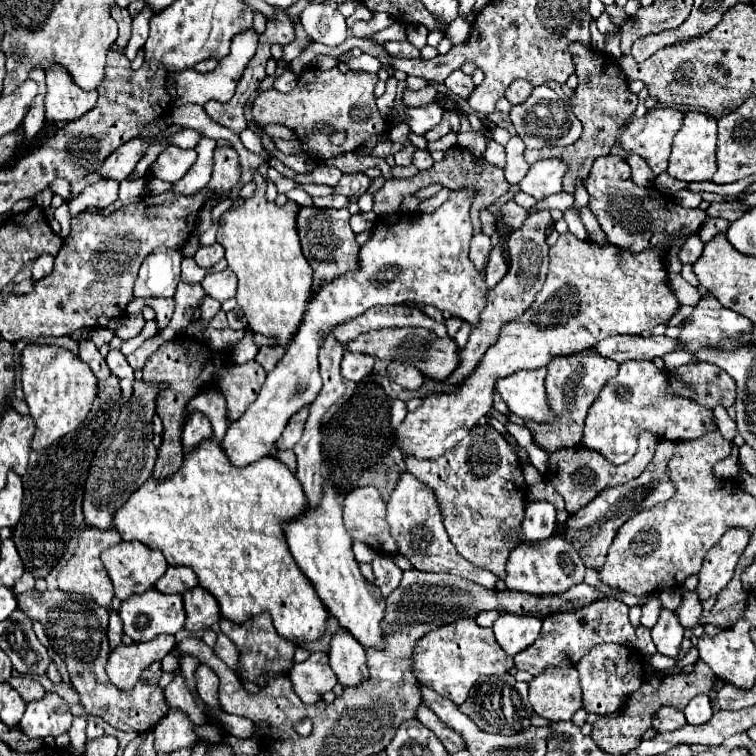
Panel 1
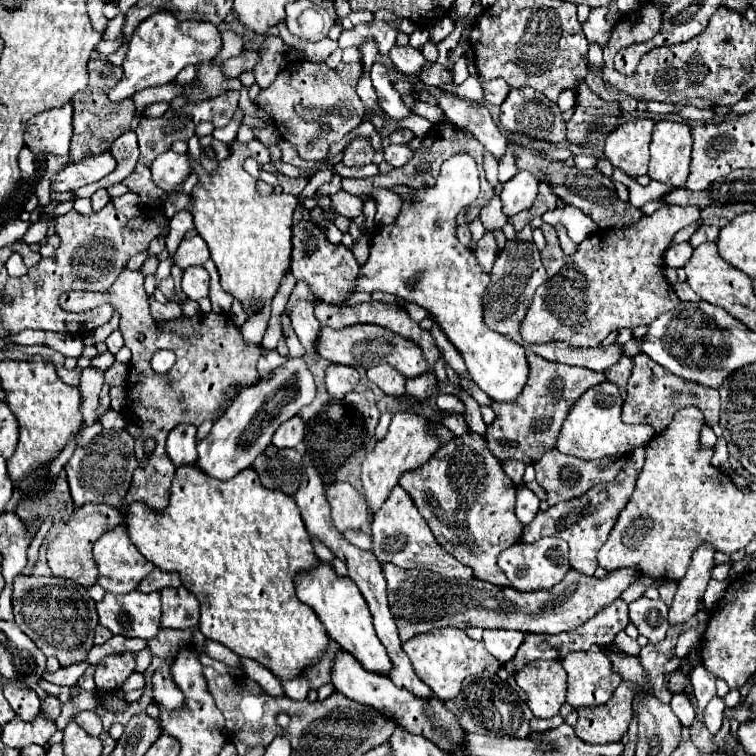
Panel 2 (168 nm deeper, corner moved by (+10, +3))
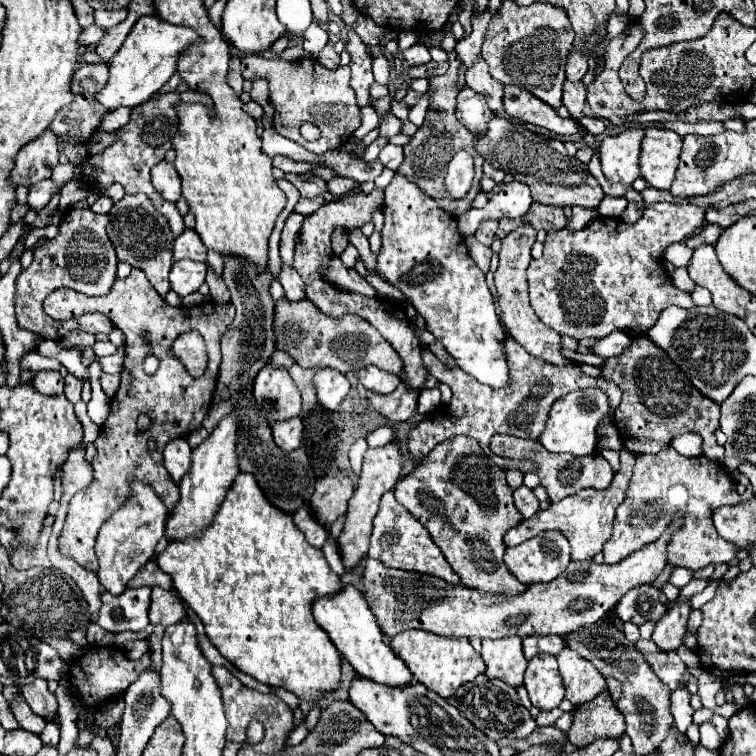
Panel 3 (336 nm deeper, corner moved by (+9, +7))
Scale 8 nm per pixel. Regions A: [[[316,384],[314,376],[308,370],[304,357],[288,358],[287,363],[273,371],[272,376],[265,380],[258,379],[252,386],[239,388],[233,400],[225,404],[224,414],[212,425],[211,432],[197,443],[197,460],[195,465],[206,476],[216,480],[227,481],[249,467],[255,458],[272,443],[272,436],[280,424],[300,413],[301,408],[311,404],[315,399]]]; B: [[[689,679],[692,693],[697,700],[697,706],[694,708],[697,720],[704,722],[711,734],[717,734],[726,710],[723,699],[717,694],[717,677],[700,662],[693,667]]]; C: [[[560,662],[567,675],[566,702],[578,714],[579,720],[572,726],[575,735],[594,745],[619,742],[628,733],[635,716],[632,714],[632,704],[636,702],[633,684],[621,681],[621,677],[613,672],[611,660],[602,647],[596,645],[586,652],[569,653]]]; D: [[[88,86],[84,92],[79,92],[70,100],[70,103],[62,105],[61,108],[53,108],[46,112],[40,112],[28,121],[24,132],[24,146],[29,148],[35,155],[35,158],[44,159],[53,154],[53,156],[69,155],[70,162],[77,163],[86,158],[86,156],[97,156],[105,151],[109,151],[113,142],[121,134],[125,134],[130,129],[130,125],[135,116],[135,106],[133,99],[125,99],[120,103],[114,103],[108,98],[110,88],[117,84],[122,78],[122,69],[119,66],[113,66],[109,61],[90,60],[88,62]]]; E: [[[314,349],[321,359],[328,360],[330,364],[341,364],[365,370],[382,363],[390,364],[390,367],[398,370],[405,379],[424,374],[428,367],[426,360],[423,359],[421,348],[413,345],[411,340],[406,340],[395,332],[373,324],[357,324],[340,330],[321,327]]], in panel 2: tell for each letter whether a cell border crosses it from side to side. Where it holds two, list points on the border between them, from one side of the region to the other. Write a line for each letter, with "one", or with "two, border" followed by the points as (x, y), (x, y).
A: one
B: two, border (718, 695), (704, 708), (704, 721)
C: two, border (622, 681), (604, 703), (575, 708)
D: two, border (71, 103), (72, 132), (68, 153)
E: one

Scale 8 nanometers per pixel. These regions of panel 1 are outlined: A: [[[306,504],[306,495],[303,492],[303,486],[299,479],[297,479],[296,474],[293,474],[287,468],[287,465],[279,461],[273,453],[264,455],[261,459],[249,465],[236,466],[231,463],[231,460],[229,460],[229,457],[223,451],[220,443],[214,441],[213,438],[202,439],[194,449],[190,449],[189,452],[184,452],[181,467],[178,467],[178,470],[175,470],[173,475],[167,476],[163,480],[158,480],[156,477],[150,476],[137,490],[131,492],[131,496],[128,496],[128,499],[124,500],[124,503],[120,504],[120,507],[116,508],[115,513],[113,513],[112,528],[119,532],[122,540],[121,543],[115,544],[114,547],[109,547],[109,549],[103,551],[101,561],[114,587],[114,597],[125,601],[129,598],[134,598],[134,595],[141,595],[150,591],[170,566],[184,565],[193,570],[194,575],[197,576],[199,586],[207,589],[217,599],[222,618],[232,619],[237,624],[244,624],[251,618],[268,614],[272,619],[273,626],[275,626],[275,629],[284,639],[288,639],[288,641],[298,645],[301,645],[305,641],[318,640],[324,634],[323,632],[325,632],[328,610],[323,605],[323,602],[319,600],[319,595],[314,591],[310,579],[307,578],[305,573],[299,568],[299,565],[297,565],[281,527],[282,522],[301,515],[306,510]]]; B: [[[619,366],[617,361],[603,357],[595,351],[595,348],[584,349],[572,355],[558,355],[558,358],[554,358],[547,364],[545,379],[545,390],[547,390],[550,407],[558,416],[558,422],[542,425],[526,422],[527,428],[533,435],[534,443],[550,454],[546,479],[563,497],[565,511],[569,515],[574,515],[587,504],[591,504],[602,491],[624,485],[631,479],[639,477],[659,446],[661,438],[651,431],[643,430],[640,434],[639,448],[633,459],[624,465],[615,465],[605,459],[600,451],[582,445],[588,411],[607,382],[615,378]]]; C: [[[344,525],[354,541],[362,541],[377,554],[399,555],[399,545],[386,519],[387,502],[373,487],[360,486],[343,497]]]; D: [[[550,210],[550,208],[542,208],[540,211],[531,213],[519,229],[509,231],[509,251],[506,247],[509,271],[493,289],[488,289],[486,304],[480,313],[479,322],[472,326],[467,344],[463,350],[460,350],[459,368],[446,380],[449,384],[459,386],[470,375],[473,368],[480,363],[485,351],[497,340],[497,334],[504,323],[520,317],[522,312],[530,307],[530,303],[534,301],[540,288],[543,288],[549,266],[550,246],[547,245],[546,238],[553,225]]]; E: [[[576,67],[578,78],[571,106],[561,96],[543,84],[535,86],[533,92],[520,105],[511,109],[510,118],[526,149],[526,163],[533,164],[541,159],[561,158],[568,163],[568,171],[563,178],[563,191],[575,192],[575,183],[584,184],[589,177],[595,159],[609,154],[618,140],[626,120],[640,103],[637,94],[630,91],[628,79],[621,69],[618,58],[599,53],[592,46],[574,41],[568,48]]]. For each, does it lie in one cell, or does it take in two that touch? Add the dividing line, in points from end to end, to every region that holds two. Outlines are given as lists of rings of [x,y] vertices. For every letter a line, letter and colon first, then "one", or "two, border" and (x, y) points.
A: two, border (121, 540), (136, 539), (152, 548), (156, 548), (170, 565)
B: two, border (581, 444), (562, 446), (550, 454)
C: one
D: one
E: two, border (571, 106), (572, 112), (581, 123), (581, 131), (576, 140), (563, 146), (526, 148)

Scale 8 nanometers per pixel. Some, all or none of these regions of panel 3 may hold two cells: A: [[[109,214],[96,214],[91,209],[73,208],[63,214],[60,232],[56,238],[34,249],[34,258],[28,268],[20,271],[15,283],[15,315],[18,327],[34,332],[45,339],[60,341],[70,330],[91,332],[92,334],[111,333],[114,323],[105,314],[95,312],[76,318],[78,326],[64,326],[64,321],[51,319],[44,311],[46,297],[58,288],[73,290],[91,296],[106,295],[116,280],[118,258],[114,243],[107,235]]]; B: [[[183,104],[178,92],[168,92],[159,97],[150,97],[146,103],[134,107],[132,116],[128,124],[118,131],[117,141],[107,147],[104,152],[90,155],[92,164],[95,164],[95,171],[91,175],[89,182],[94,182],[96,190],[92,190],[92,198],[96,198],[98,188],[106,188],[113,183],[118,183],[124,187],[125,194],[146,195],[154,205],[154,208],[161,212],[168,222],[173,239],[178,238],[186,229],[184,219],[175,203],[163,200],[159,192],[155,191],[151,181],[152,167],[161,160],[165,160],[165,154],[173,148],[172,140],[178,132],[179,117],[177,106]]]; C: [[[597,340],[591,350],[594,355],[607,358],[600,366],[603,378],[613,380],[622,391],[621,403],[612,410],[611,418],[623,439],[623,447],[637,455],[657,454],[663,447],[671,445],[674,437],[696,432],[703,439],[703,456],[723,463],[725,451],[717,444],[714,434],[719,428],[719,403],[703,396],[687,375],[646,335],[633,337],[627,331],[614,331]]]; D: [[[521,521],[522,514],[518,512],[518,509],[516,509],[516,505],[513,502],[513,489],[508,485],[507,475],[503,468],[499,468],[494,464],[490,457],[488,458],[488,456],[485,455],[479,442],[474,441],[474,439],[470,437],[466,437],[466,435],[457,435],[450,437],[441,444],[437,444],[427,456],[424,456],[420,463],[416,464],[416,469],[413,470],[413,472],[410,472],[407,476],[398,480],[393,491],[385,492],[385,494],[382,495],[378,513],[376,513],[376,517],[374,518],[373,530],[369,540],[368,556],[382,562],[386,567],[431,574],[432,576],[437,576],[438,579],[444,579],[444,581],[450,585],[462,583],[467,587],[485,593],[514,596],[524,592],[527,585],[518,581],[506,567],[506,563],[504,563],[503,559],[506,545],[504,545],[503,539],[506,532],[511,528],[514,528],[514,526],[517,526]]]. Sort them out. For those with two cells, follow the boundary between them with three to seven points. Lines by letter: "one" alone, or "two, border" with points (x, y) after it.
A: one
B: one
C: two, border (635, 337), (631, 344), (618, 355), (607, 358)
D: two, border (393, 491), (395, 499), (429, 533), (433, 543), (459, 575), (461, 582)

